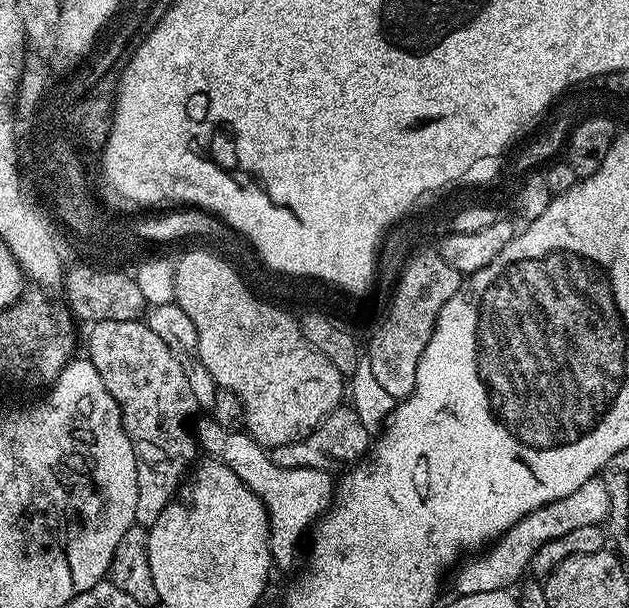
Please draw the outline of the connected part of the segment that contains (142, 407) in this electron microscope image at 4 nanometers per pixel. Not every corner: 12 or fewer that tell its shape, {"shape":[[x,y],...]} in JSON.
{"shape":[[142,319],[102,320],[91,365],[137,466],[135,523],[163,523],[199,403]]}

